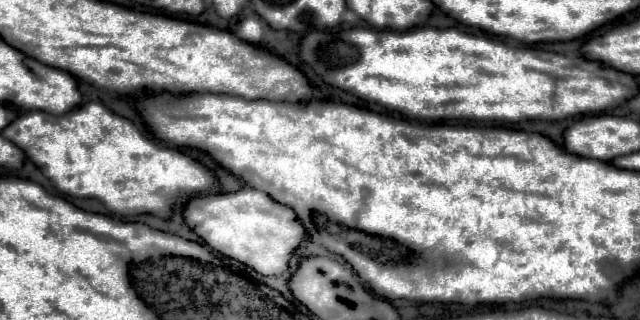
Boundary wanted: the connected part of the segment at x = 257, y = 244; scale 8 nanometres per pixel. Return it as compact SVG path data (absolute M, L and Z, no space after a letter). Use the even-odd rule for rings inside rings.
M242 188L240 192L222 192L188 202L184 212L186 224L214 250L238 260L262 276L278 276L290 272L290 260L294 252L310 238L302 230L294 210L274 202L266 192L254 188Z

